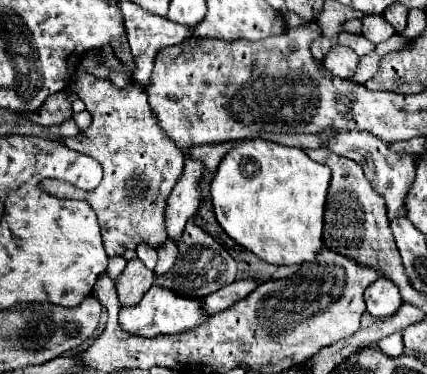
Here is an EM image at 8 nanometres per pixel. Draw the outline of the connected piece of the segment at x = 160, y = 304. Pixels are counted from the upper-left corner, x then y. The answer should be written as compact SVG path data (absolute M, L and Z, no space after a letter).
M151 287L137 305L119 309L119 327L127 333L143 335L143 337L173 335L173 333L181 333L185 329L191 329L193 325L197 325L197 321L205 321L205 317L207 315L203 313L199 301L183 299L165 287Z

